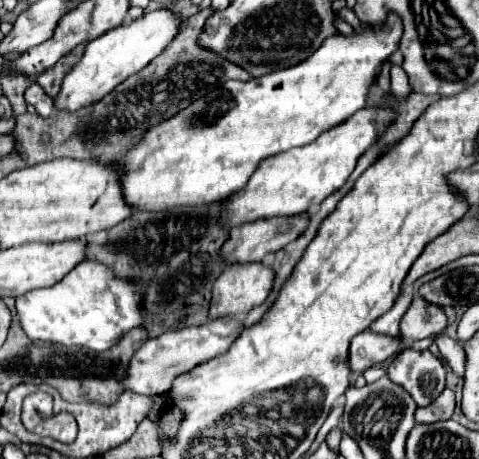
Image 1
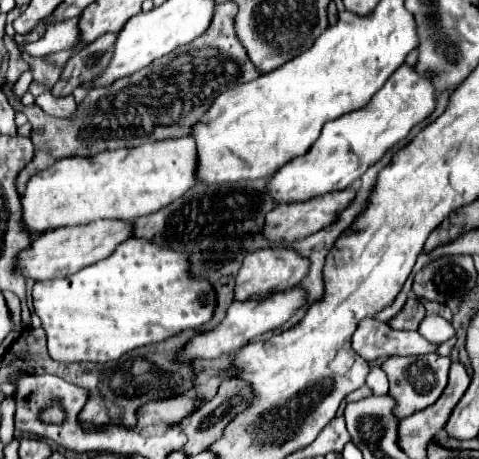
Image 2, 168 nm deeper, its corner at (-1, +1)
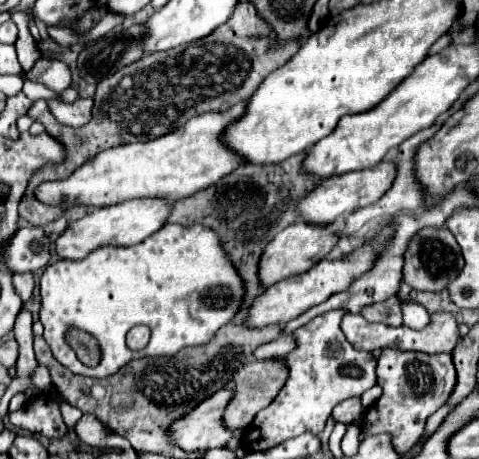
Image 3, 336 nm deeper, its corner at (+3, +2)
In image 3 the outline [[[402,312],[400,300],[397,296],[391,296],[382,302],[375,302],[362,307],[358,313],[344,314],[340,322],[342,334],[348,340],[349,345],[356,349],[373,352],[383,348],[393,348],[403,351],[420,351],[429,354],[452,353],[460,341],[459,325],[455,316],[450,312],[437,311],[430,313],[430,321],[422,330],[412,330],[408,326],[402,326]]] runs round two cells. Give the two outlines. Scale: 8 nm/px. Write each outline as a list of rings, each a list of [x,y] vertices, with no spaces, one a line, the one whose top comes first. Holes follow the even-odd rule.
[[[395,295],[384,299],[382,302],[375,302],[362,307],[358,313],[361,314],[362,318],[366,318],[368,322],[383,323],[391,327],[403,325],[400,300]]]
[[[446,311],[430,313],[430,321],[422,327],[422,330],[412,330],[408,326],[391,327],[383,323],[368,322],[359,313],[346,313],[340,322],[342,334],[345,335],[349,345],[353,345],[356,349],[373,352],[387,347],[429,354],[452,353],[461,338],[459,325],[455,316]]]

